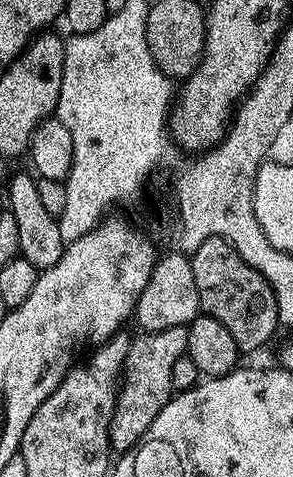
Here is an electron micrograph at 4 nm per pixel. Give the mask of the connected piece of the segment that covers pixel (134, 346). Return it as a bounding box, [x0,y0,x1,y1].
[108,326,188,452]

